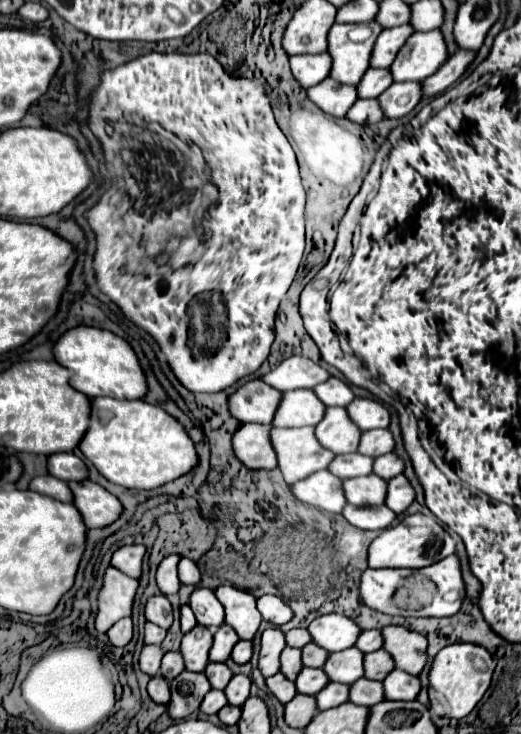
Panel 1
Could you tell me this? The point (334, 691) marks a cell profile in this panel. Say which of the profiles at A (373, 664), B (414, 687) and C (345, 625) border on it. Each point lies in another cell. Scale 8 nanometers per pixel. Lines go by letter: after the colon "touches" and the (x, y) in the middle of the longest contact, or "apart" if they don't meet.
A: apart
B: apart
C: apart

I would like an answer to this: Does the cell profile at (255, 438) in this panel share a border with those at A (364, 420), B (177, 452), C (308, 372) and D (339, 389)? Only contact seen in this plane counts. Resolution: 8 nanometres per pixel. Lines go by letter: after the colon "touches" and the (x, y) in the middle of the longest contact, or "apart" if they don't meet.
A: apart
B: apart
C: apart
D: apart

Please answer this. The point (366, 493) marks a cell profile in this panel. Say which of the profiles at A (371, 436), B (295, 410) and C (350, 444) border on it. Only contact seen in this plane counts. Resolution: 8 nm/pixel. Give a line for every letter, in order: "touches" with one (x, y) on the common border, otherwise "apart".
A: apart
B: apart
C: apart

